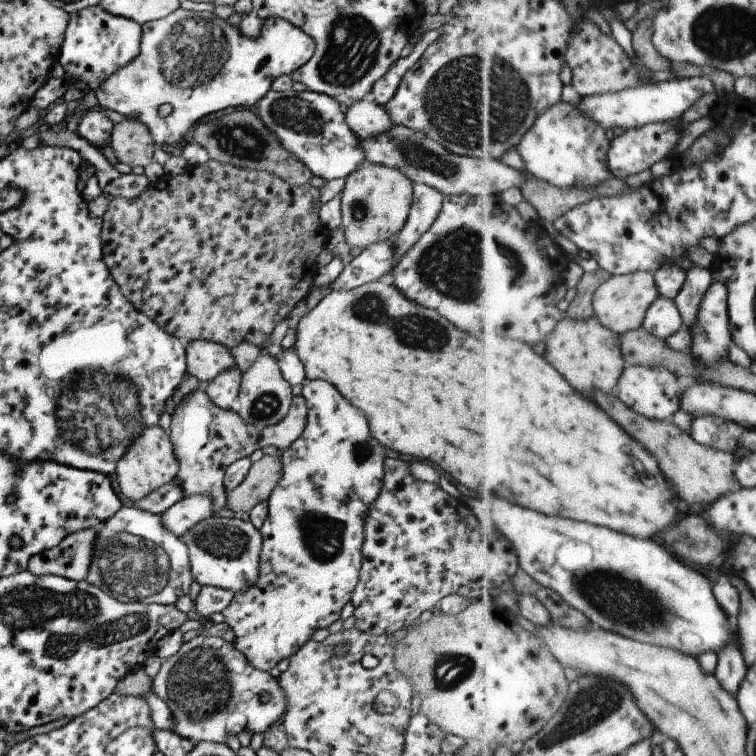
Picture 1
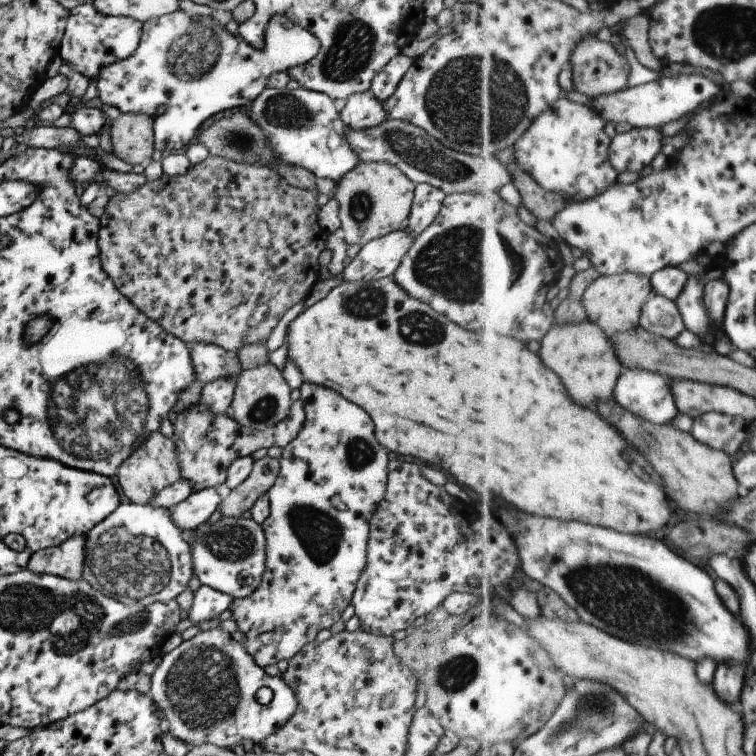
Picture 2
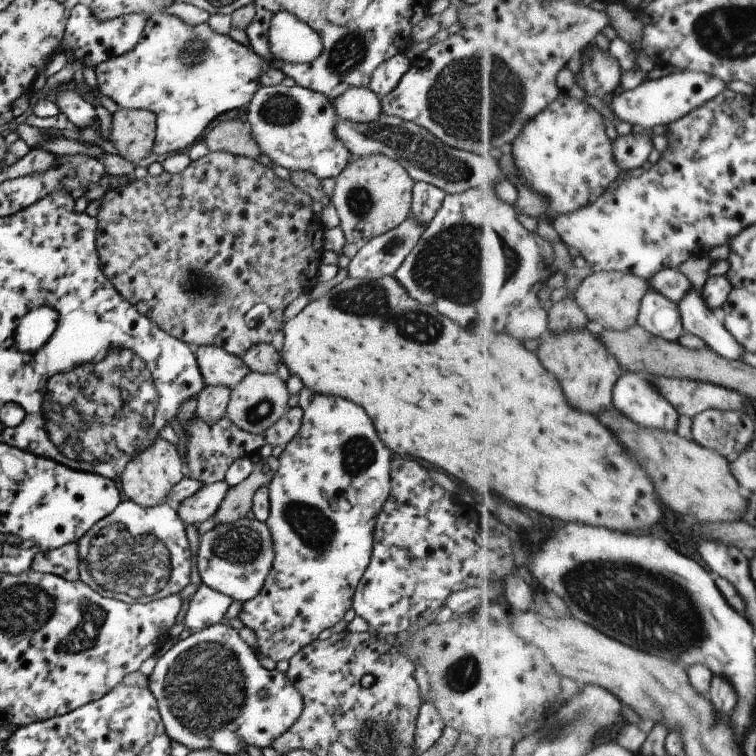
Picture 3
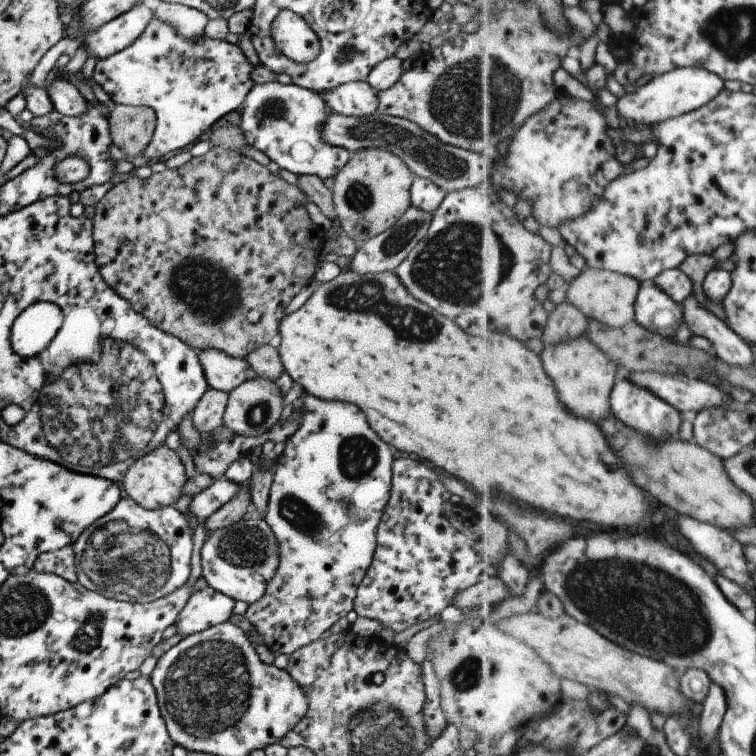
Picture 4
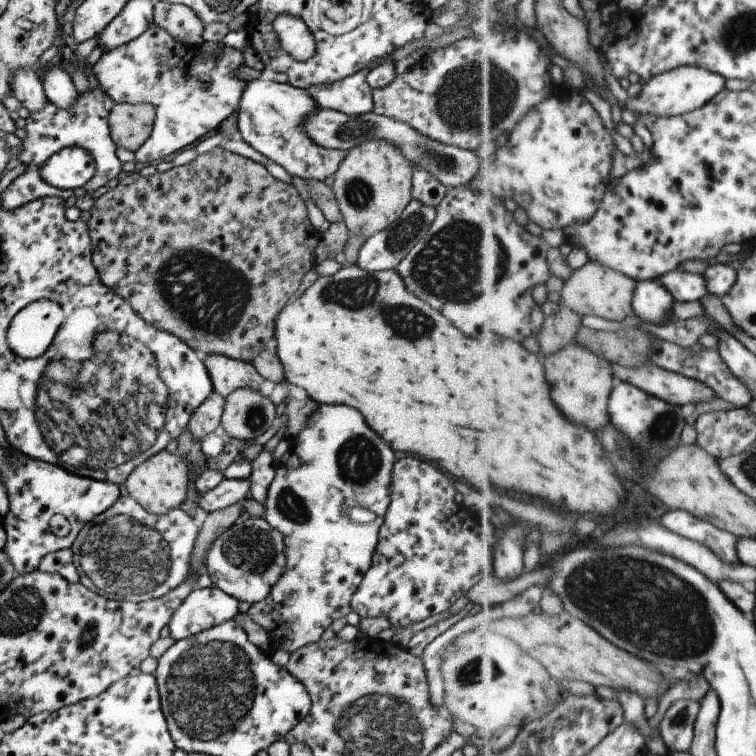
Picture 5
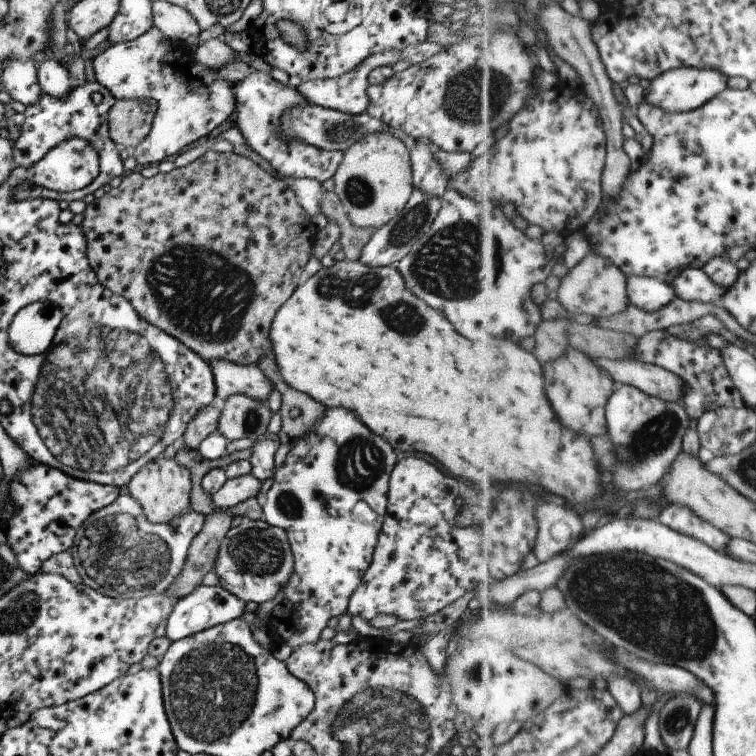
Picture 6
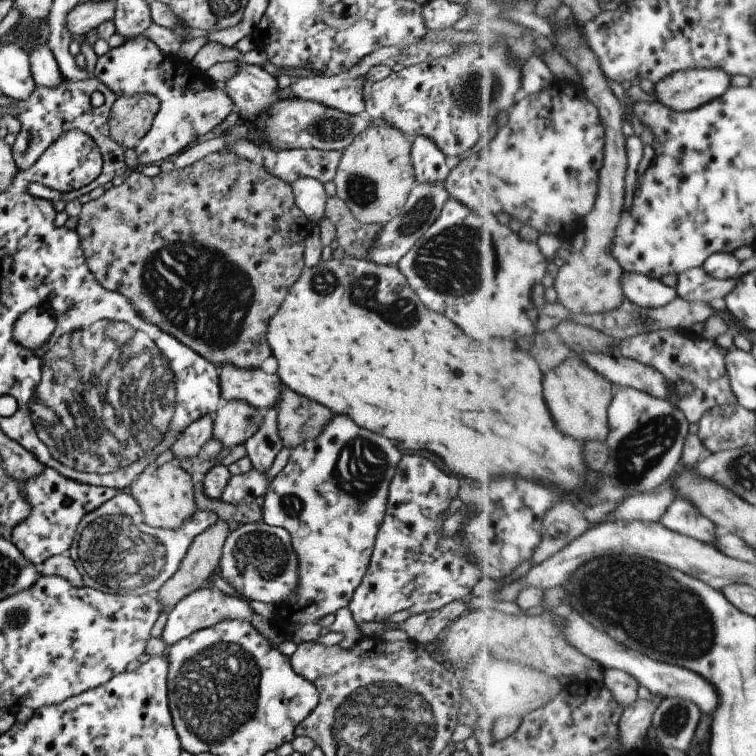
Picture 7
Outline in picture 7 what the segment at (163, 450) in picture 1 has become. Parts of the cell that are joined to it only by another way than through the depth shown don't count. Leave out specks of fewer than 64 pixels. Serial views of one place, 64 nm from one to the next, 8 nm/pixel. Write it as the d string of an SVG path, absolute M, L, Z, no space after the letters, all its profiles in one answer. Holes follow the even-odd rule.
M173 461L147 465L130 483L129 492L141 509L142 519L150 527L176 529L196 512L193 485L189 473Z

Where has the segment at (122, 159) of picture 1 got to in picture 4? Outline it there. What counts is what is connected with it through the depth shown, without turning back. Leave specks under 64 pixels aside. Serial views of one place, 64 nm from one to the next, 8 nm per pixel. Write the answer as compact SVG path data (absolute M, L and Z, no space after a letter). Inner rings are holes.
M116 104L106 119L110 142L122 150L127 158L141 155L154 133L153 110Z

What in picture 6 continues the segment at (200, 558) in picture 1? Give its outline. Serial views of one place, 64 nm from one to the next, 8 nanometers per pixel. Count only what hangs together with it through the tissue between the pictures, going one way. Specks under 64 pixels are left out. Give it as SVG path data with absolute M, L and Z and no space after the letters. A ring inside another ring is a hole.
M243 517L237 526L229 527L224 539L219 543L212 571L217 576L218 585L230 592L235 598L245 602L255 602L260 605L280 593L280 588L285 584L292 567L292 554L284 530L269 526L262 518L250 520Z

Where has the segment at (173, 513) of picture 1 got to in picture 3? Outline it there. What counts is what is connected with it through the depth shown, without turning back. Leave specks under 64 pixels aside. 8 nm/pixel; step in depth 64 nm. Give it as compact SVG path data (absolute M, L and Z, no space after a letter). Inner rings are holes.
M219 481L210 485L199 487L193 494L182 500L175 508L179 518L187 524L201 524L203 520L211 518L219 508L226 495L228 486L225 481Z

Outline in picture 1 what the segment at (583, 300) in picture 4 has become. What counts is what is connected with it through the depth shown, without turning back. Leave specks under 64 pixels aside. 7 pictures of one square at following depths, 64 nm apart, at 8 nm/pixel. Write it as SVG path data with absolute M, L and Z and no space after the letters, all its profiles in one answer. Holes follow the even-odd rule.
M639 271L626 275L615 275L604 282L594 296L596 316L609 330L620 335L629 330L644 328L648 310L661 297L656 275L652 272Z

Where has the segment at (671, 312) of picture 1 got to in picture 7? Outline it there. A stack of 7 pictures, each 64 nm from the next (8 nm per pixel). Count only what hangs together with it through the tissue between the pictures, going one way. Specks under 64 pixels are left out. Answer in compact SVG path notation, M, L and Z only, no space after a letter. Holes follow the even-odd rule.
M625 272L622 281L626 298L645 308L654 309L664 307L666 304L673 302L673 300L679 297L676 287L672 288L671 286L666 286L661 280L651 278L641 273Z

